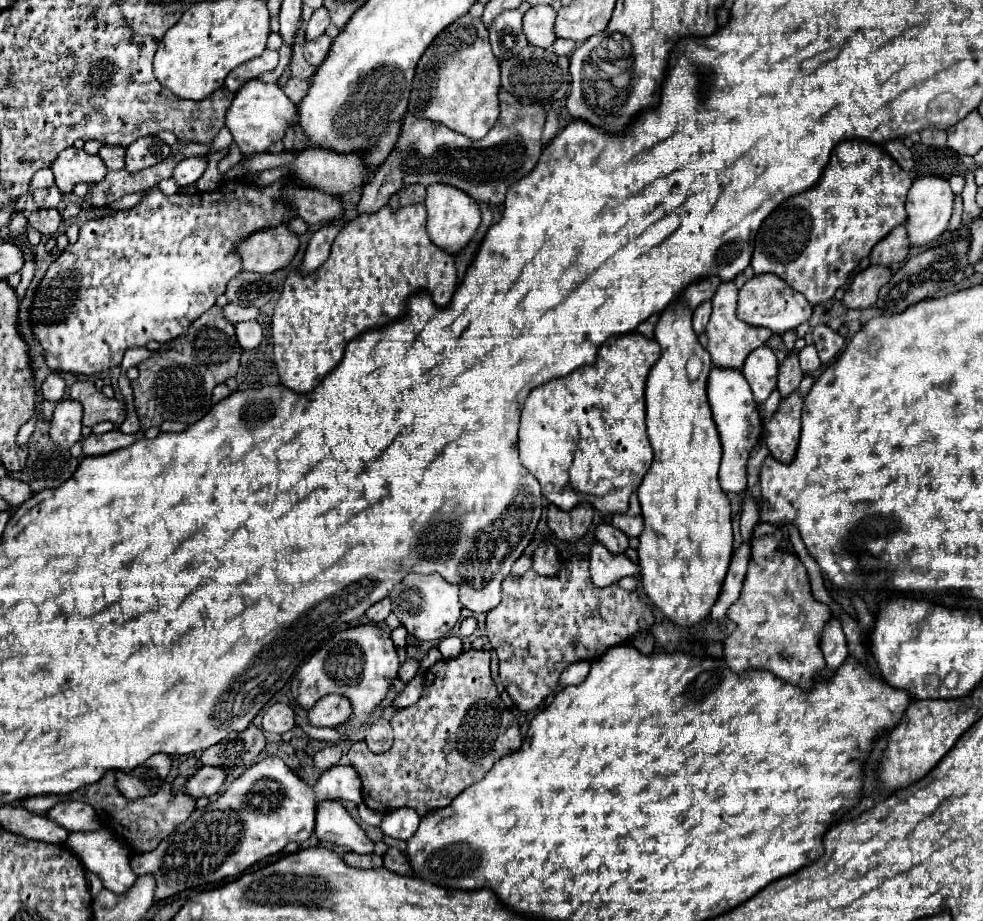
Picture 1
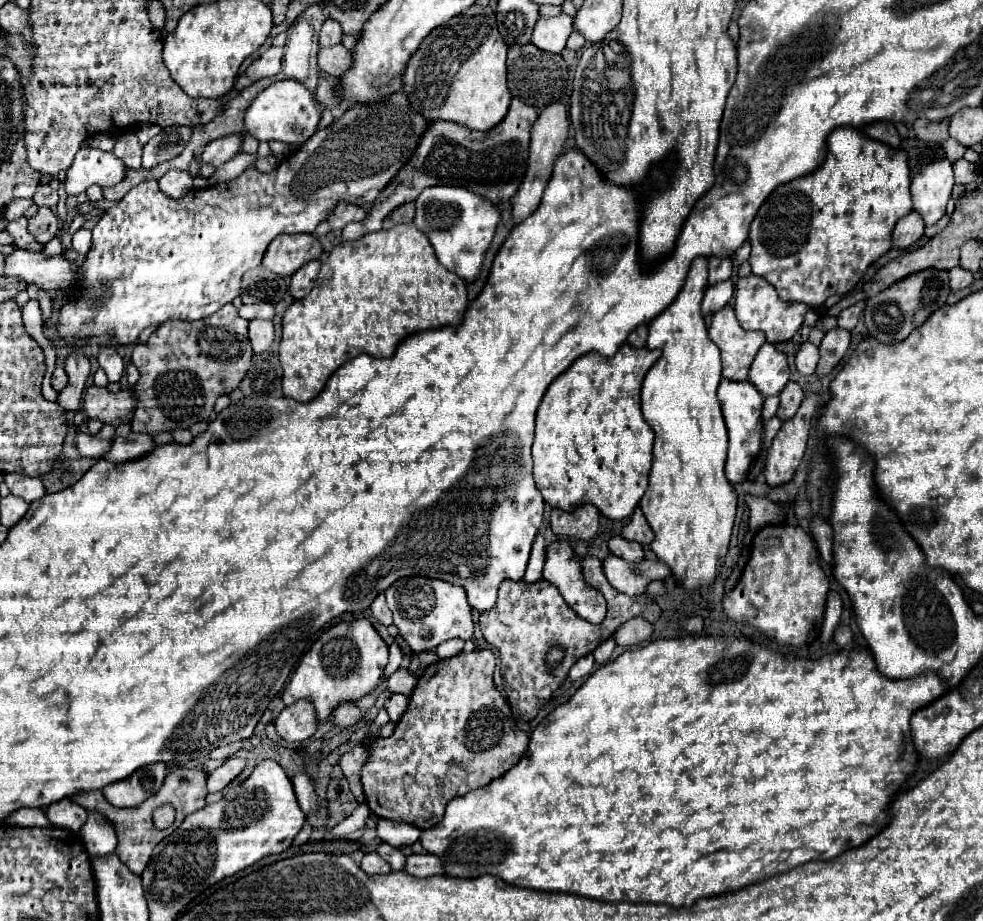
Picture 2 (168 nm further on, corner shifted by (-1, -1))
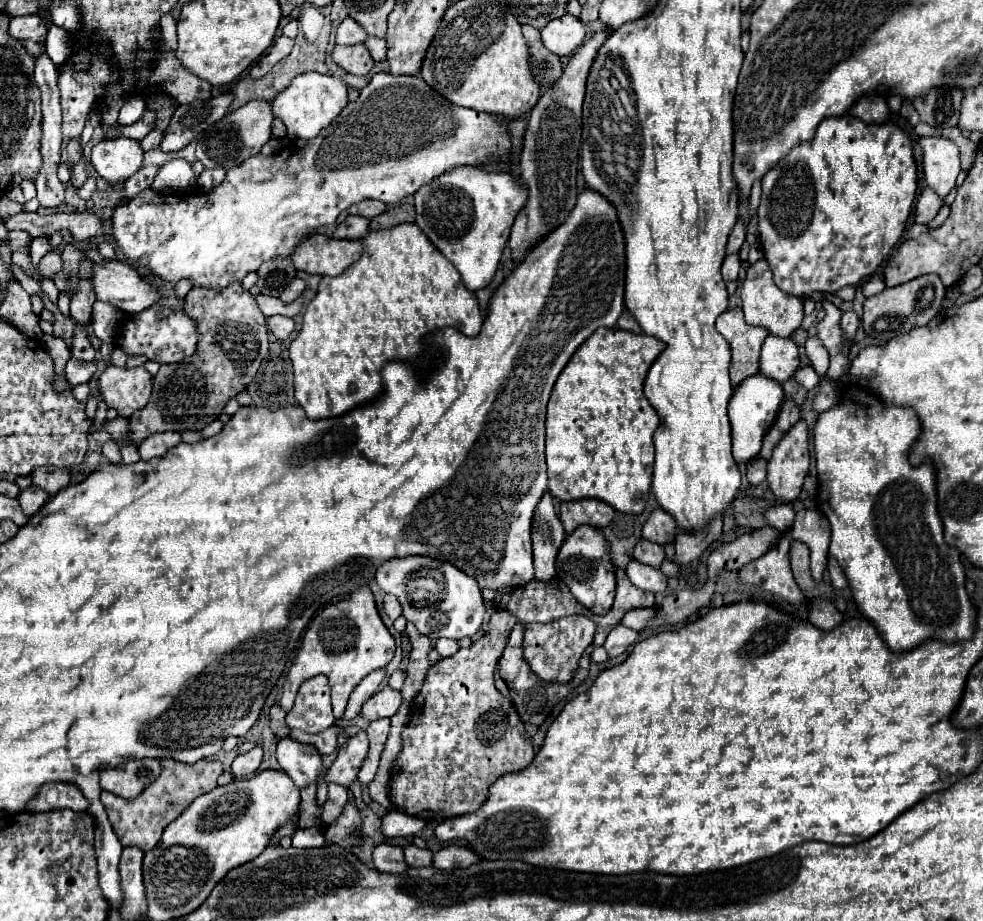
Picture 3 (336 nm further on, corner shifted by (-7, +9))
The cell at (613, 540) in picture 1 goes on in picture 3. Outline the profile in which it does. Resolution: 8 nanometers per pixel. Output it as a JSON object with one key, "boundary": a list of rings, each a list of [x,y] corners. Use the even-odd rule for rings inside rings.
{"boundary":[[[638,539],[638,543],[634,545],[634,559],[646,565],[656,565],[660,567],[660,563],[664,561],[664,549],[658,543],[646,541],[646,539]]]}

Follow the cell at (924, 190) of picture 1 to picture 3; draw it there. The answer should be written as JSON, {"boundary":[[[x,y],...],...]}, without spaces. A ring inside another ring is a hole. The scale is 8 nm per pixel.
{"boundary":[[[920,137],[920,147],[924,153],[922,169],[926,185],[934,189],[940,199],[946,199],[960,173],[958,147],[944,137]]]}

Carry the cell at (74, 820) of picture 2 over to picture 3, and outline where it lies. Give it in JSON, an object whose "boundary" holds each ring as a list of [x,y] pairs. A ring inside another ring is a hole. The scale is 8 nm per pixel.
{"boundary":[[[44,785],[40,789],[36,801],[28,805],[28,811],[56,811],[56,809],[72,809],[72,811],[86,811],[88,801],[84,801],[84,795],[76,785]]]}

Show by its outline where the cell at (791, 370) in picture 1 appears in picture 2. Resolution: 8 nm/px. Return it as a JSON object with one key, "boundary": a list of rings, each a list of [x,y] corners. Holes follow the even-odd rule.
{"boundary":[[[790,381],[790,383],[782,389],[782,393],[780,393],[780,407],[778,407],[778,411],[776,411],[776,417],[778,417],[780,421],[788,421],[790,417],[794,417],[796,411],[798,411],[798,407],[800,407],[800,403],[802,403],[802,399],[804,399],[804,393],[802,393],[800,385]]]}

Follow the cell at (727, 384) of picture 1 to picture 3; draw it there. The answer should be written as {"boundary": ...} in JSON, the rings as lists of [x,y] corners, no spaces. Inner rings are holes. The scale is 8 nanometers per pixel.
{"boundary":[[[756,373],[748,379],[744,379],[732,393],[728,403],[728,415],[732,425],[732,455],[736,463],[748,463],[754,459],[762,449],[762,439],[768,429],[772,427],[772,421],[776,421],[776,413],[784,401],[784,391],[778,381],[772,381],[764,377],[762,373]]]}

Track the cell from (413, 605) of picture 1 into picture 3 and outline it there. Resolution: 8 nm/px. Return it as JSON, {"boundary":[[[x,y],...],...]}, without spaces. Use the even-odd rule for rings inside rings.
{"boundary":[[[402,557],[386,561],[376,571],[376,583],[384,593],[398,597],[406,621],[414,623],[416,629],[432,641],[440,637],[472,637],[482,625],[486,611],[482,593],[476,581],[472,581],[466,573],[460,573],[454,565],[430,557]]]}

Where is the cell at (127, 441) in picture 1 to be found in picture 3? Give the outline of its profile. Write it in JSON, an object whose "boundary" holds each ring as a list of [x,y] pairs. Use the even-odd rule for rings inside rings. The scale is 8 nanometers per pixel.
{"boundary":[[[162,431],[162,433],[152,433],[138,445],[140,459],[152,459],[152,457],[162,457],[172,445],[180,443],[180,433],[176,431]]]}

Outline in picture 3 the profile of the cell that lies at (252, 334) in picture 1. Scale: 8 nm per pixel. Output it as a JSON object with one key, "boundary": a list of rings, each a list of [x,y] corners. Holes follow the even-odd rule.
{"boundary":[[[274,315],[274,317],[266,317],[266,327],[268,333],[274,335],[276,339],[288,339],[288,335],[294,331],[294,321],[290,317]]]}

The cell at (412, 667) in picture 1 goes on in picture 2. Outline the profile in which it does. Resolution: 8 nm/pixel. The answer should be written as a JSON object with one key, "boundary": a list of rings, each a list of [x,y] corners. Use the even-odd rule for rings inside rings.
{"boundary":[[[398,669],[396,673],[392,673],[392,675],[388,677],[386,685],[388,685],[388,691],[390,691],[390,693],[402,693],[402,695],[408,697],[408,695],[412,693],[412,689],[416,687],[416,679],[412,677],[410,671]]]}

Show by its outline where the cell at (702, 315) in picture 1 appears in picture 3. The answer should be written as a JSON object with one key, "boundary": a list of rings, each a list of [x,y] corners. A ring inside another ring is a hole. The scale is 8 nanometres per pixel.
{"boundary":[[[728,255],[724,259],[724,265],[722,265],[722,277],[726,283],[730,281],[736,281],[738,279],[738,271],[740,271],[740,259],[738,255]]]}

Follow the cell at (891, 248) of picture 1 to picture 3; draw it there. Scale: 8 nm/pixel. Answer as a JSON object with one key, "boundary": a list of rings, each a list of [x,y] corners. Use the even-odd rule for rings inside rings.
{"boundary":[[[924,189],[916,201],[916,211],[914,211],[914,221],[920,223],[920,225],[926,225],[930,223],[938,211],[942,207],[942,201],[940,197],[936,197],[936,193],[932,193],[932,189]]]}

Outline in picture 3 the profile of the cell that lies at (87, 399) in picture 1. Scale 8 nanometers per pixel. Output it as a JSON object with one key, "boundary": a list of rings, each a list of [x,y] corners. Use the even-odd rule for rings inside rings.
{"boundary":[[[108,367],[98,379],[98,393],[108,407],[118,411],[120,417],[130,417],[148,403],[152,393],[152,377],[144,371],[144,367]]]}

